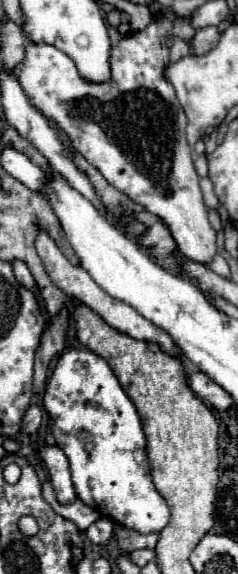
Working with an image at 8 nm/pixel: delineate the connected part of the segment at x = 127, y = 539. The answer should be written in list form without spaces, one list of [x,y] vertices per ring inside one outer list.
[[[116,525],[116,531],[114,531],[114,537],[120,545],[122,551],[138,551],[138,549],[154,549],[156,543],[158,543],[158,533],[150,533],[150,535],[140,535],[136,531],[130,531],[126,527],[120,527]]]

